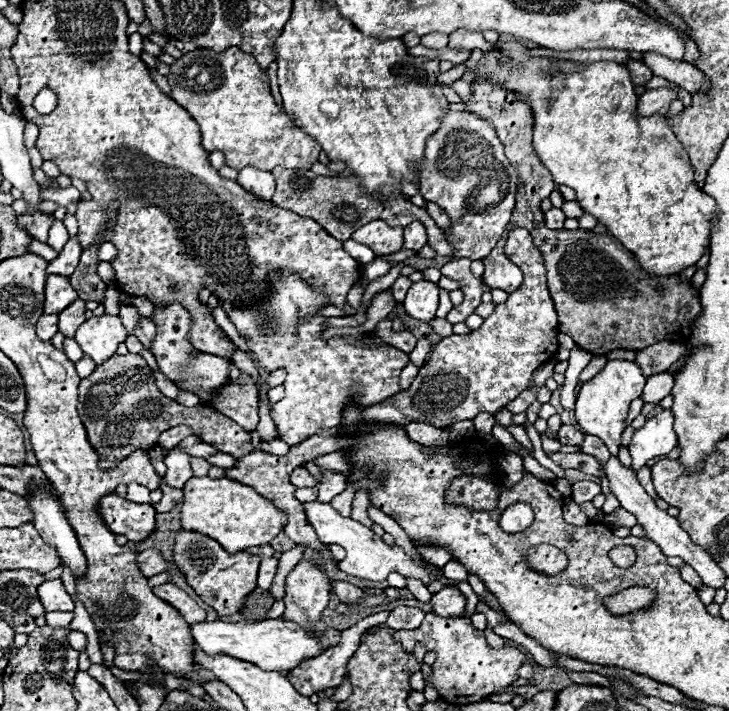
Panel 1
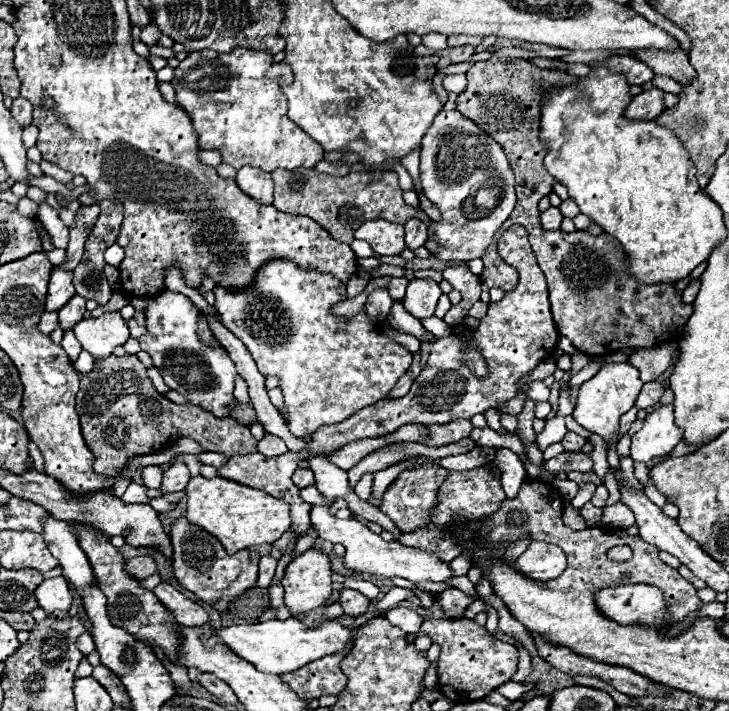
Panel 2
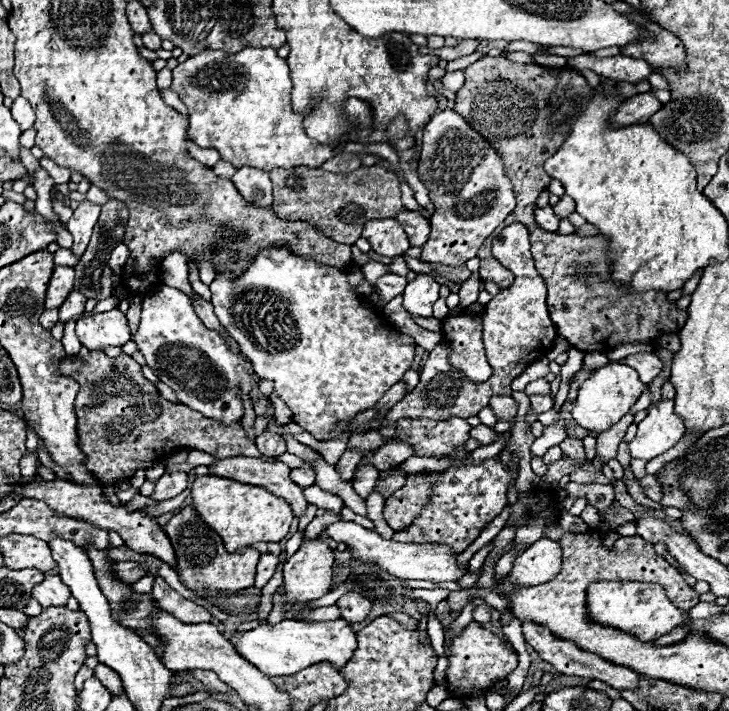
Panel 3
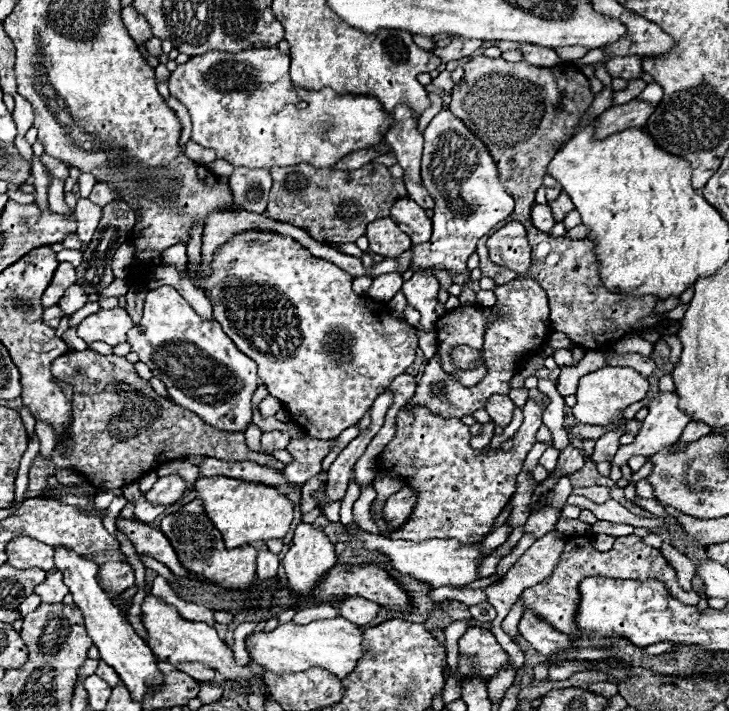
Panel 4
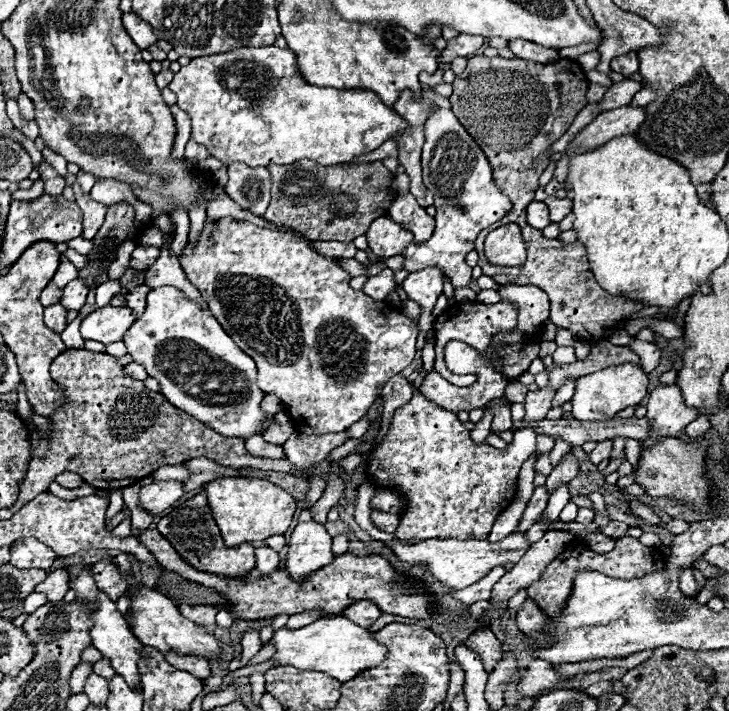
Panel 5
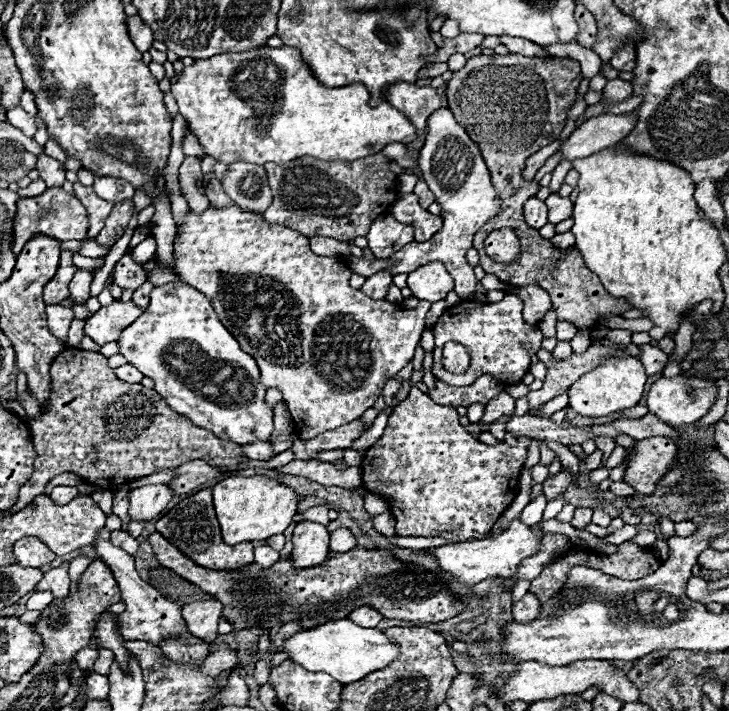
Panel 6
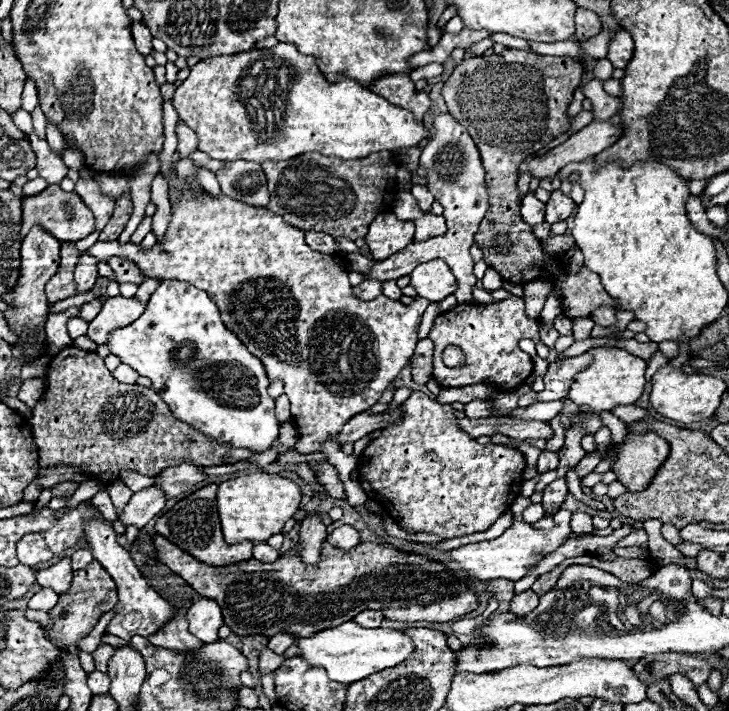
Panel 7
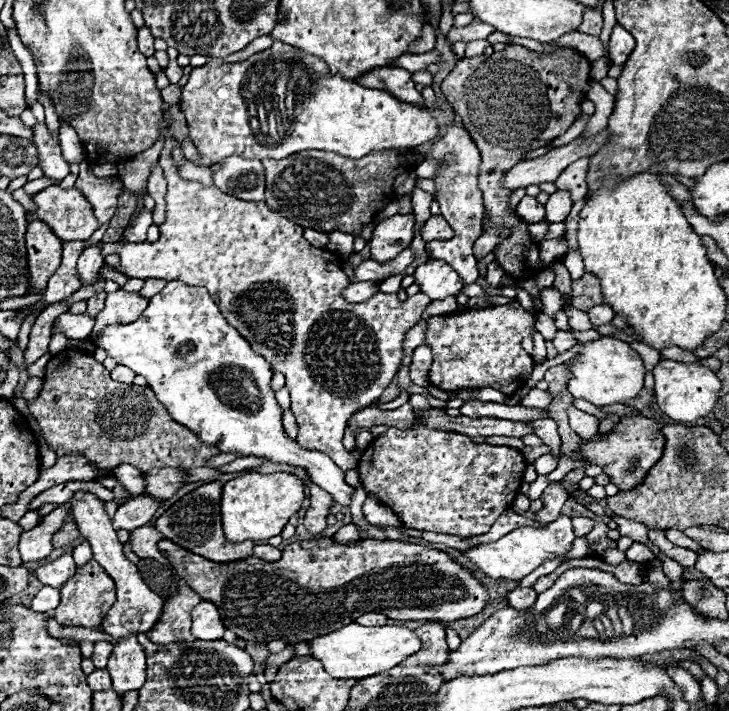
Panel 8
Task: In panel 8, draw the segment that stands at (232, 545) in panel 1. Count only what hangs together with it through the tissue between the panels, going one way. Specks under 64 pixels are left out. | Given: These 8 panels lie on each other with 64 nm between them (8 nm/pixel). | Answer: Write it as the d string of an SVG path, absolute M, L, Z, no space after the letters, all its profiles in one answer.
M290 472L244 474L224 484L222 490L222 526L230 542L268 540L278 536L288 520L302 508L304 482Z

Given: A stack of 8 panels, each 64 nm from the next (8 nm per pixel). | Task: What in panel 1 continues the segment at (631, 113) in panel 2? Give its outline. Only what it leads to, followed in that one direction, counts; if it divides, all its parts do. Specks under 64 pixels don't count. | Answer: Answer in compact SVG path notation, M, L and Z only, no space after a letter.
M656 88L656 90L646 90L640 98L638 98L638 106L636 106L636 114L638 116L652 116L652 114L666 114L670 102L678 98L676 92L668 90L668 88Z

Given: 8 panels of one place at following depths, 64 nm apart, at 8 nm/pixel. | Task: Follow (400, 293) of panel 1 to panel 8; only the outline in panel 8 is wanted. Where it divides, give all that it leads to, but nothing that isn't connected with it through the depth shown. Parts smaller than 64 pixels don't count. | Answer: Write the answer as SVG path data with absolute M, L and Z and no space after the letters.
M358 282L358 284L350 284L350 286L342 292L342 296L344 296L348 302L358 304L358 302L364 302L364 300L372 298L376 292L378 292L376 282Z

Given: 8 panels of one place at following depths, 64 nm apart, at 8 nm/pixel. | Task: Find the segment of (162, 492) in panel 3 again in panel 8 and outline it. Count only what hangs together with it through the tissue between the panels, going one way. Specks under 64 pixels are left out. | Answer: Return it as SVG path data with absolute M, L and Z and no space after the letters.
M140 494L140 496L124 502L122 506L118 506L118 510L116 510L114 518L112 518L114 530L132 532L132 530L140 528L142 524L152 520L158 506L160 506L160 500L156 500L152 496L146 496L146 494Z

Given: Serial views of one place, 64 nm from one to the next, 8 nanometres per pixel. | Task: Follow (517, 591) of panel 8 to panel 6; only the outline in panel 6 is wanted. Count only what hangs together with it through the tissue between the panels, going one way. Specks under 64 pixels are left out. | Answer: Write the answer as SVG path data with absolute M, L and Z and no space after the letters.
M532 592L524 594L524 596L522 596L518 602L514 602L514 606L512 606L514 620L520 622L520 624L532 622L532 620L538 616L538 610L540 610L540 602L538 602L538 598L536 598Z

